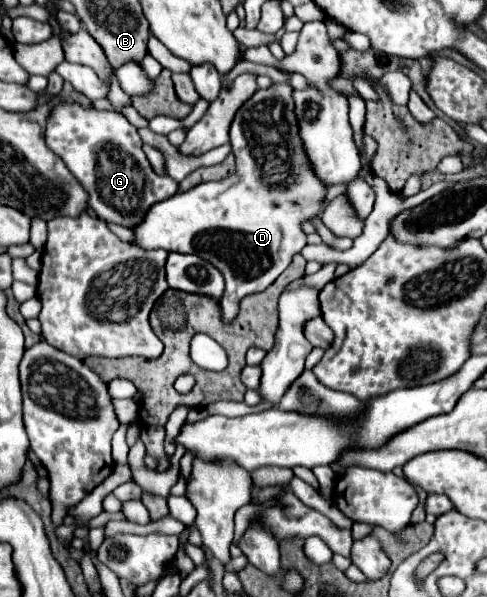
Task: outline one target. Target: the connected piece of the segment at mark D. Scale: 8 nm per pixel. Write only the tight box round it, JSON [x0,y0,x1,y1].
[133,82,327,322]

